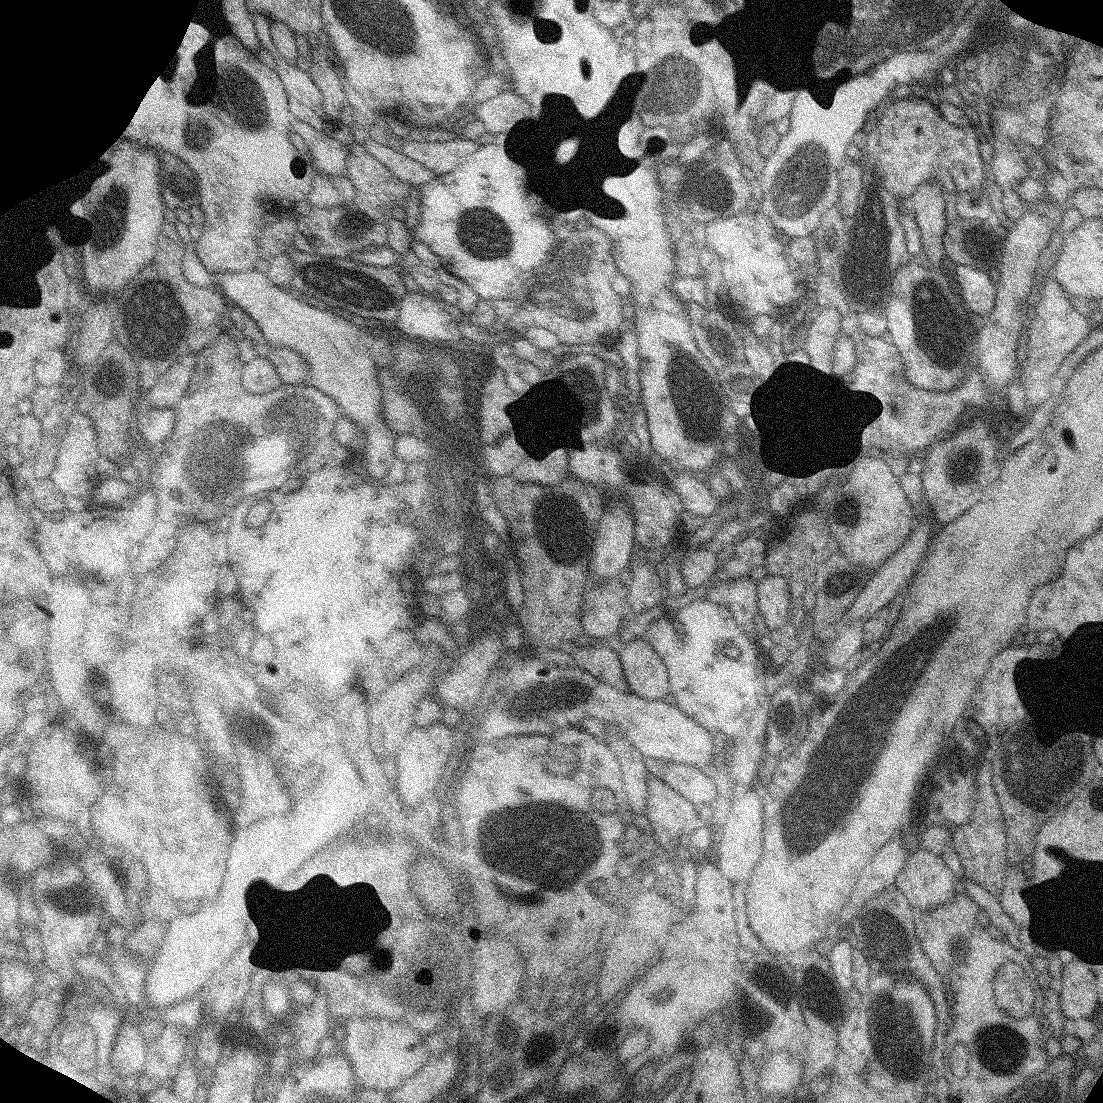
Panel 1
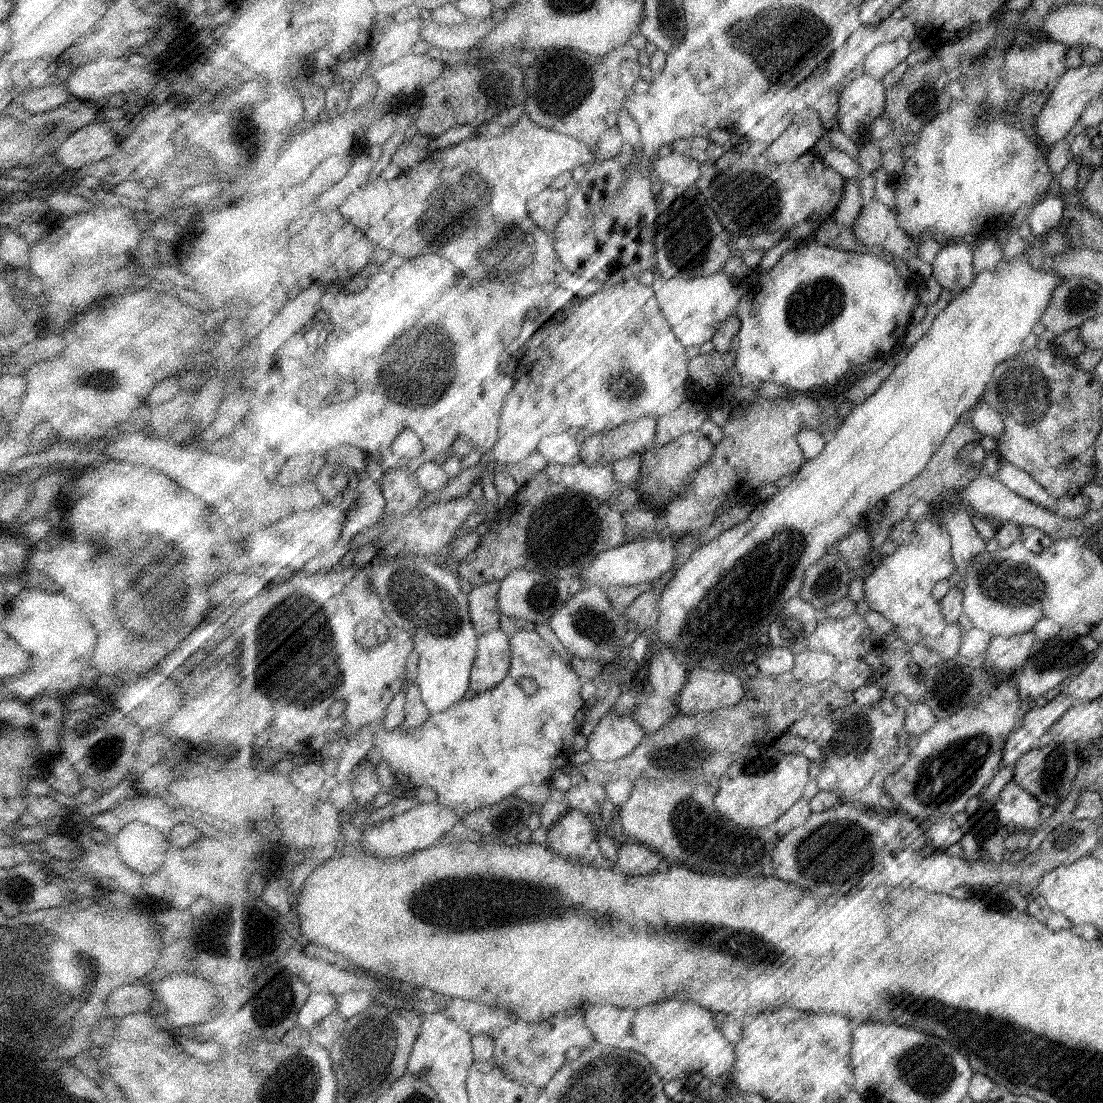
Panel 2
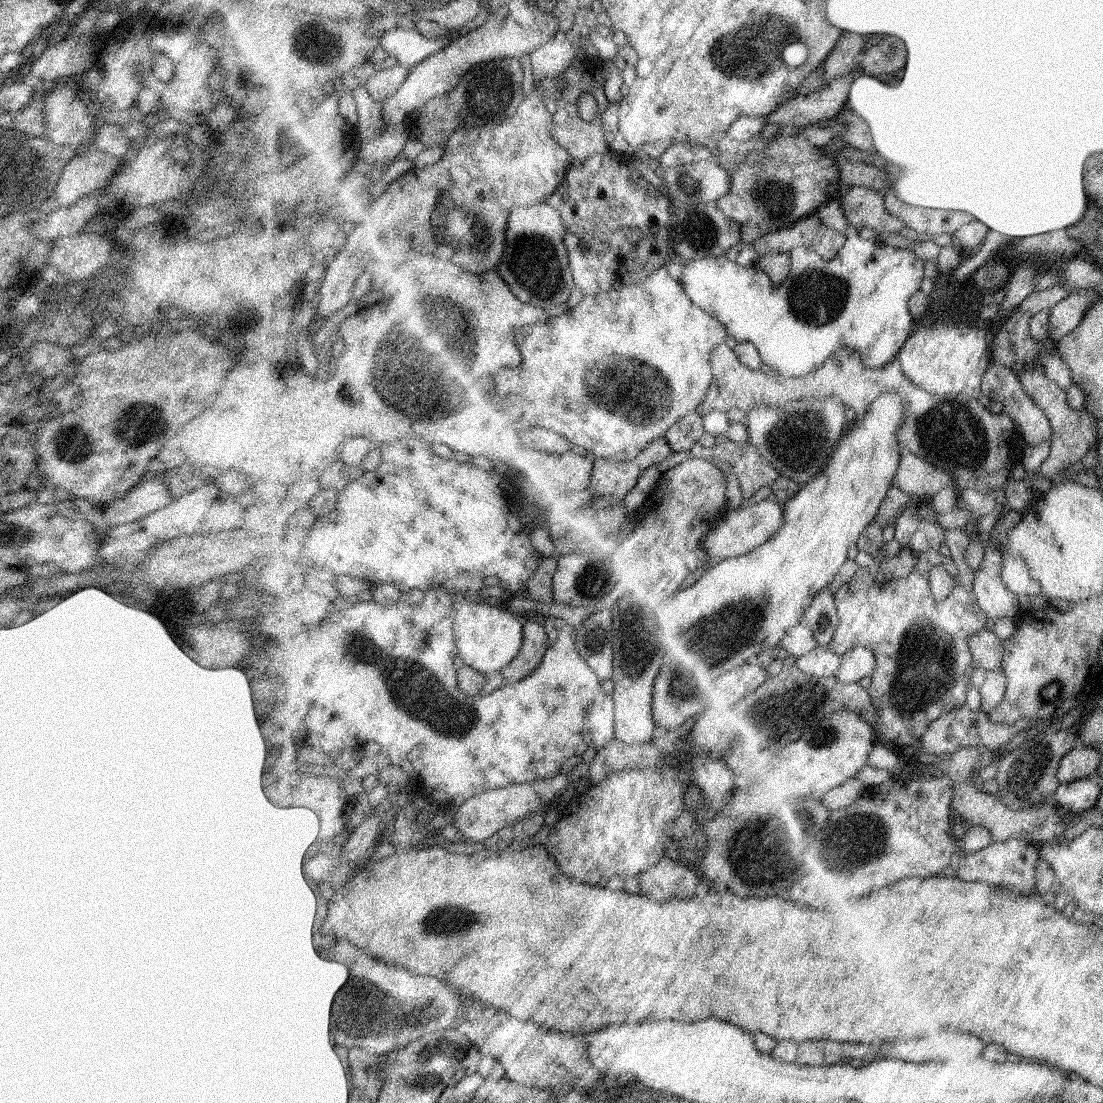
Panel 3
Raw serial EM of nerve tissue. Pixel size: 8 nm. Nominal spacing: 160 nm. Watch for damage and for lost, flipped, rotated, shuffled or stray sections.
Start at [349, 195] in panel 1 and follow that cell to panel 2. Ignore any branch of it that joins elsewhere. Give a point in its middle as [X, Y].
[807, 127]

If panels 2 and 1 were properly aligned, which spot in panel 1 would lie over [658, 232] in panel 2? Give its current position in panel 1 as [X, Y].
[343, 301]

